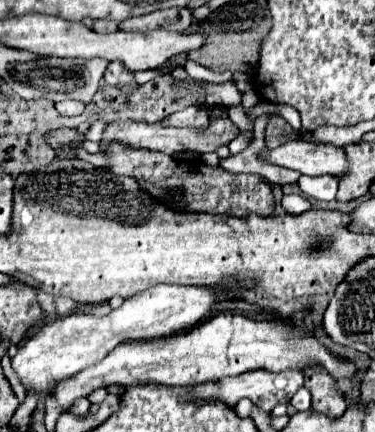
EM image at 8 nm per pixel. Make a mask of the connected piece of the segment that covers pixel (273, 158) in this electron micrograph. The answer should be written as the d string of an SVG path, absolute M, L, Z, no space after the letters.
M311 140L287 142L275 150L263 150L261 154L267 162L293 168L307 176L335 176L343 178L349 174L349 162L343 146L333 144L315 144Z

